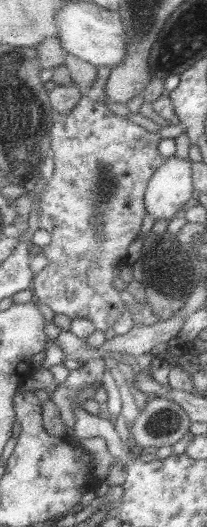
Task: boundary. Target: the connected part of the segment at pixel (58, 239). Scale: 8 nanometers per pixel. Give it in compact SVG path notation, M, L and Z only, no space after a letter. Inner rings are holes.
M98 68L99 73L97 81L93 84L93 87L89 89L86 96L82 96L79 105L66 115L55 112L55 122L51 127L52 143L50 151L56 158L56 168L54 176L51 178L51 181L46 184L46 187L41 193L41 217L39 218L41 227L51 235L51 242L40 247L43 255L48 260L48 263L40 271L36 272L35 277L33 277L33 294L31 298L32 300L44 303L55 314L62 313L71 320L84 317L85 319L93 321L99 331L107 331L107 329L113 328L113 323L115 323L126 310L125 303L123 302L123 299L121 299L121 293L119 293L119 290L115 287L115 279L121 275L121 271L128 265L127 259L129 259L129 247L131 247L131 243L137 239L137 235L141 233L141 225L143 225L143 221L145 221L145 218L148 215L148 211L146 210L146 193L148 192L148 185L150 184L153 175L158 172L158 169L168 162L168 157L164 156L159 151L159 145L162 141L159 132L151 133L151 131L147 131L145 127L141 127L141 125L137 125L137 123L133 123L133 121L129 121L126 118L111 112L111 109L101 102L102 99L108 99L107 87L112 68Z

